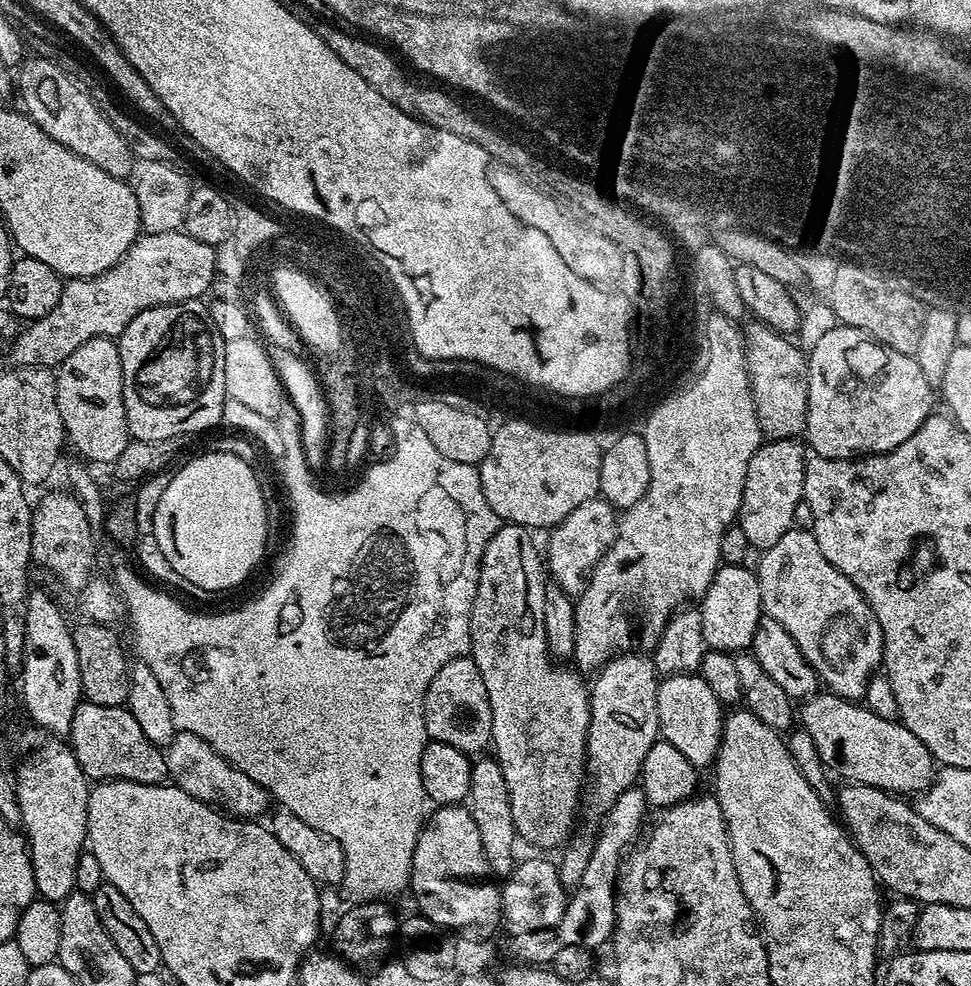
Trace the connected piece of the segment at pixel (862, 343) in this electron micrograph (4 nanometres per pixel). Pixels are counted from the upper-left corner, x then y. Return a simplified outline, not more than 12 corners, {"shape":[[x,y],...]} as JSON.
{"shape":[[861,328],[806,356],[818,456],[892,452],[933,415],[919,359]]}

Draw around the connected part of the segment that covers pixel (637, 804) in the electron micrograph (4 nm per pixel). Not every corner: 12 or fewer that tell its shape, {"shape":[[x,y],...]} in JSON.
{"shape":[[618,794],[601,819],[560,936],[588,948],[611,937],[628,844],[650,805]]}

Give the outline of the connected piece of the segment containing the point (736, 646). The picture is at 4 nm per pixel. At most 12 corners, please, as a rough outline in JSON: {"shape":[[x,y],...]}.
{"shape":[[744,564],[717,568],[698,604],[704,643],[751,649],[760,583]]}

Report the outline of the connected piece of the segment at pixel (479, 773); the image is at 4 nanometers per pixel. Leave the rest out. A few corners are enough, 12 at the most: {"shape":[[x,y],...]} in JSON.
{"shape":[[494,758],[472,765],[466,807],[493,877],[518,845],[510,794]]}

